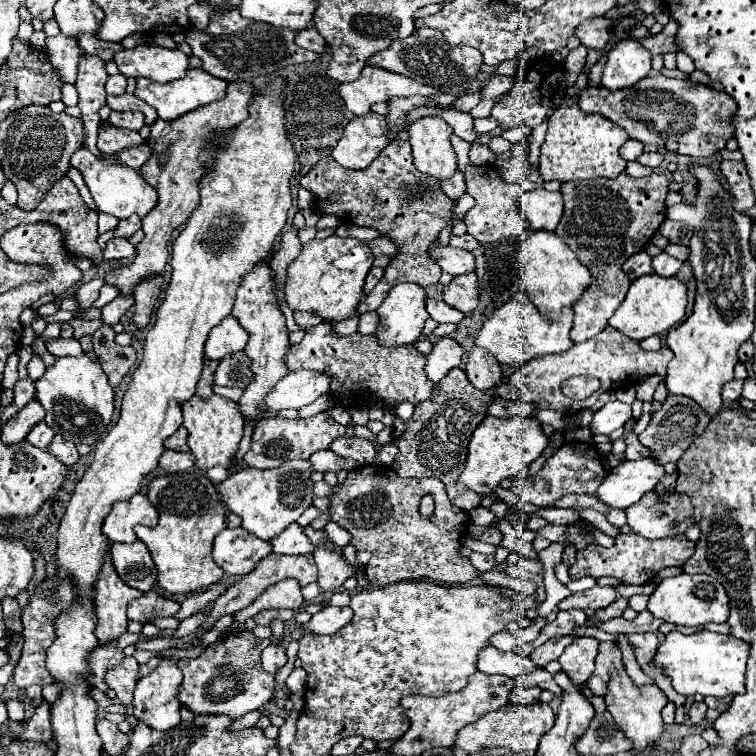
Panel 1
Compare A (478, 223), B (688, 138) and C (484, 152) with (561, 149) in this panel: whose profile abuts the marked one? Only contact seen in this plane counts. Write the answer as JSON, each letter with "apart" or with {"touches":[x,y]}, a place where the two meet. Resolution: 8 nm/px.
{"A":{"touches":[540,174]},"B":{"touches":[605,118]},"C":"apart"}

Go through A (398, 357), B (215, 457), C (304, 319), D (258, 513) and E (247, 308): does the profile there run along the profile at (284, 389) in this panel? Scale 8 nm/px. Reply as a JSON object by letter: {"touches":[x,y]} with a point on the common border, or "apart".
{"A":{"touches":[318,371]},"B":"apart","C":"apart","D":"apart","E":{"touches":[269,391]}}

